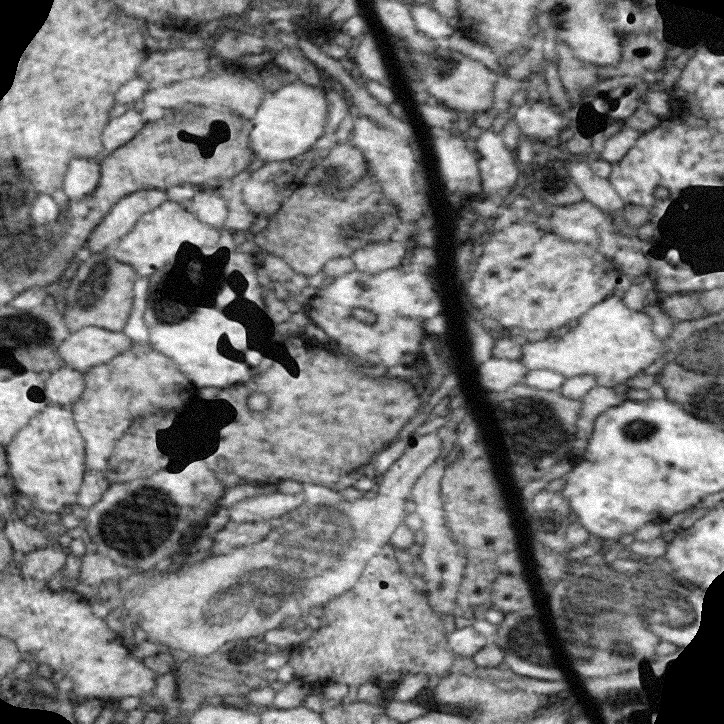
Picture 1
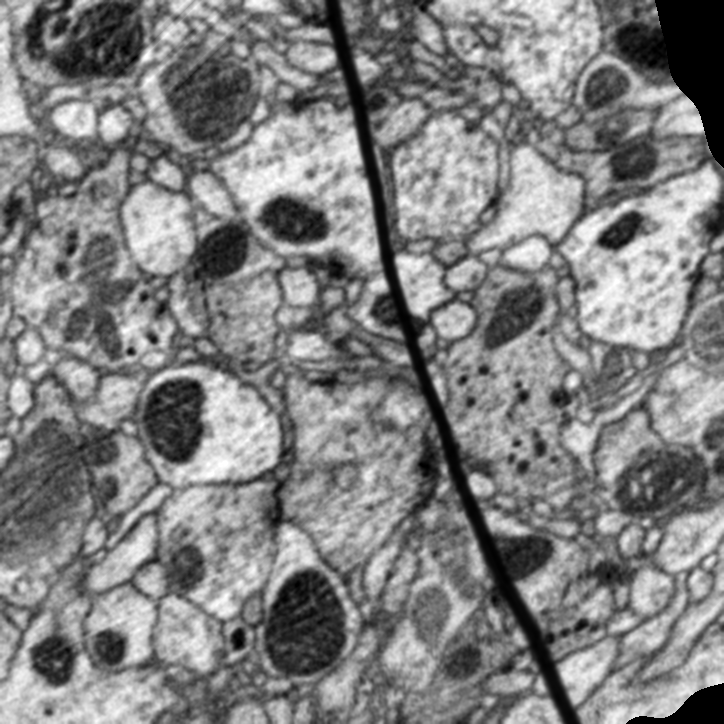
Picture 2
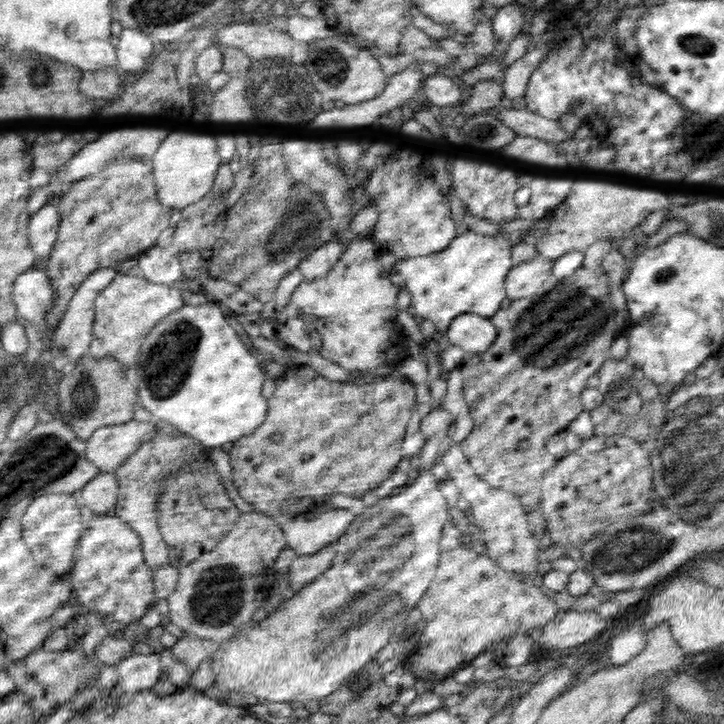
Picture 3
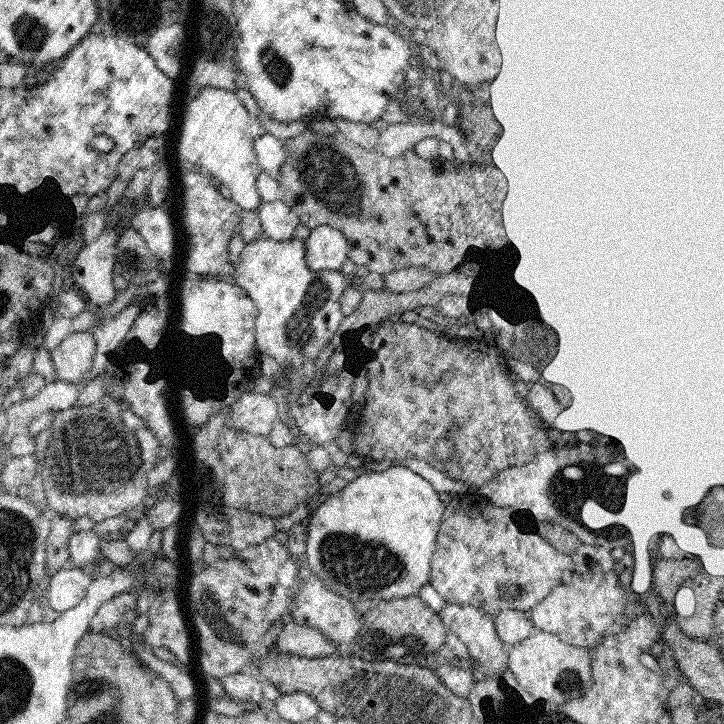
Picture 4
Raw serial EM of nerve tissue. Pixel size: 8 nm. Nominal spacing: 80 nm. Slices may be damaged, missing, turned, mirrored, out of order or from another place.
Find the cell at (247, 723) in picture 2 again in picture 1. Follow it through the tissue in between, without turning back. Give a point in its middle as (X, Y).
(24, 537)

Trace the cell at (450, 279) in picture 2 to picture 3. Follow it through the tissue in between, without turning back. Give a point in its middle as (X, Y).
(524, 280)

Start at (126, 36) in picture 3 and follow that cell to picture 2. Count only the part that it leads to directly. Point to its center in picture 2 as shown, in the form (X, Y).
(75, 118)

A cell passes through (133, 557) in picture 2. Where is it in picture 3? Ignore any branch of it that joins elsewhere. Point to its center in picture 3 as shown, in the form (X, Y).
(110, 448)

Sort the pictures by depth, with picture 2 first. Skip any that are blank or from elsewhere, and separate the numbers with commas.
2, 4, 1, 3

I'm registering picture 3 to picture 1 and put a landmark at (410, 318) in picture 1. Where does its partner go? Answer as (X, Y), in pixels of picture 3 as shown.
(367, 311)

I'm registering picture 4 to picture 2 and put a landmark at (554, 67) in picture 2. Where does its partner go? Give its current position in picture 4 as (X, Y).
(147, 92)

